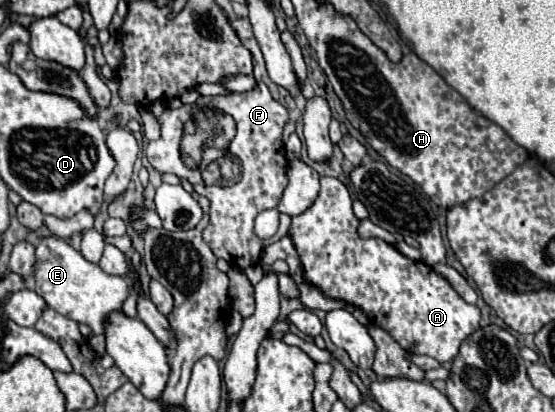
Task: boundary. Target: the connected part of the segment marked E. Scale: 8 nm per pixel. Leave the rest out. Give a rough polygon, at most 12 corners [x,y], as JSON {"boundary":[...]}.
{"boundary":[[57,237],[41,239],[35,293],[103,333],[129,297]]}

